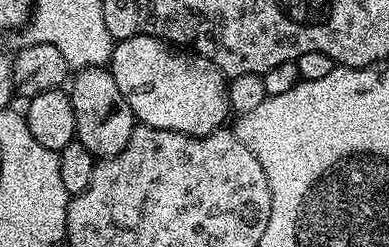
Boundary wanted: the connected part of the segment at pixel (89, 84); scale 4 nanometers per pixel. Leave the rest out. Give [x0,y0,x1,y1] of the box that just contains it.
[67,67,135,159]

